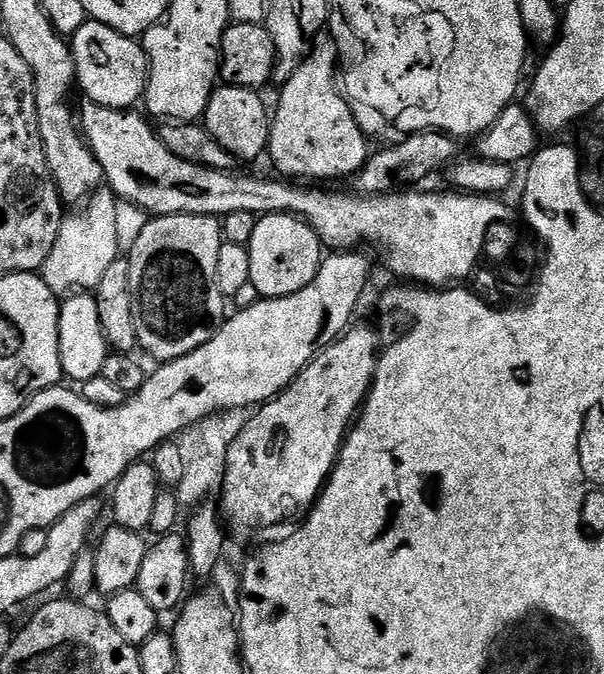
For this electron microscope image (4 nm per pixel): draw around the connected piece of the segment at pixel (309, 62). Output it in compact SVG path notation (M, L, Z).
M328 34L321 35L309 47L308 55L290 74L290 78L279 89L280 101L270 116L268 130L267 159L272 159L272 164L277 168L279 175L284 178L295 178L300 182L320 182L316 180L340 180L343 176L352 178L367 162L370 149L369 137L364 135L352 113L352 104L340 97L336 89L336 60L338 61L338 44Z

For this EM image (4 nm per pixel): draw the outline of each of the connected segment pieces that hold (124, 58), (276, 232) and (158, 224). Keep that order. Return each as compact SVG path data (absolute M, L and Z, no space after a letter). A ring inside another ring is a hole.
M89 18L70 37L70 47L76 64L76 84L91 103L125 110L141 103L148 84L148 56L139 39L123 36L118 30Z
M262 216L246 245L250 254L250 278L261 297L289 296L302 290L320 271L322 245L316 231L295 216Z
M157 216L144 225L138 242L127 253L130 266L130 298L134 310L136 343L156 362L182 358L212 339L225 319L226 297L218 290L218 250L222 243L221 221L215 216Z

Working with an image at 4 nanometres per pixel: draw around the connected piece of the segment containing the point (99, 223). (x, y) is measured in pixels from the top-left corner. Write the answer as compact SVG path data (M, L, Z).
M97 190L83 207L73 211L73 216L61 219L54 250L50 250L50 258L46 258L42 269L46 286L60 294L72 294L77 290L94 290L102 282L102 274L122 252L118 246L117 203L118 197L111 190Z

